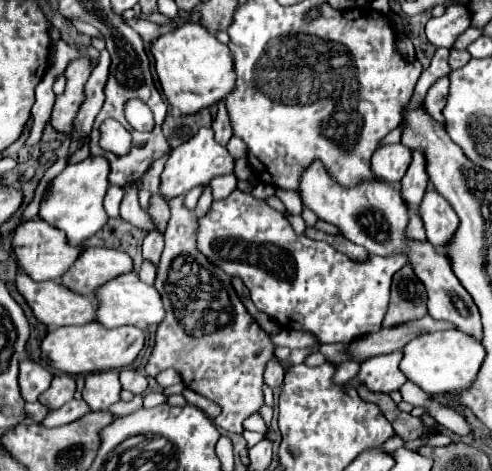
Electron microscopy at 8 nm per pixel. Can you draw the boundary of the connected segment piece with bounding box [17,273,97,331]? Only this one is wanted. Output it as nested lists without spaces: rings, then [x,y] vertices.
[[[17,273],[17,291],[23,295],[23,299],[31,307],[33,315],[37,317],[37,321],[47,327],[47,331],[53,331],[53,329],[63,327],[63,325],[83,325],[83,323],[93,321],[93,317],[95,317],[95,307],[97,307],[95,297],[77,295],[69,289],[63,289],[57,281],[37,283],[25,273]]]

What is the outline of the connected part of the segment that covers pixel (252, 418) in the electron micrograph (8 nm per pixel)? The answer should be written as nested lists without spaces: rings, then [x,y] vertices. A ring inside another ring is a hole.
[[[253,413],[253,415],[249,415],[249,417],[245,419],[245,429],[247,429],[247,431],[257,431],[257,433],[265,435],[267,425],[265,425],[265,421],[263,421],[263,417],[261,417],[259,413]]]

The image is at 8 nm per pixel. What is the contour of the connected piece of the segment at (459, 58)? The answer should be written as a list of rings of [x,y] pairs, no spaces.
[[[451,49],[449,67],[451,67],[451,69],[459,69],[459,67],[463,67],[469,59],[471,59],[471,55],[469,55],[467,51],[455,51],[455,49]]]

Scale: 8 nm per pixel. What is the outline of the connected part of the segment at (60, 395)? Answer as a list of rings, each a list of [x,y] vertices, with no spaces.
[[[55,375],[51,387],[39,397],[39,401],[49,409],[55,411],[65,405],[75,395],[75,379],[71,375]]]

